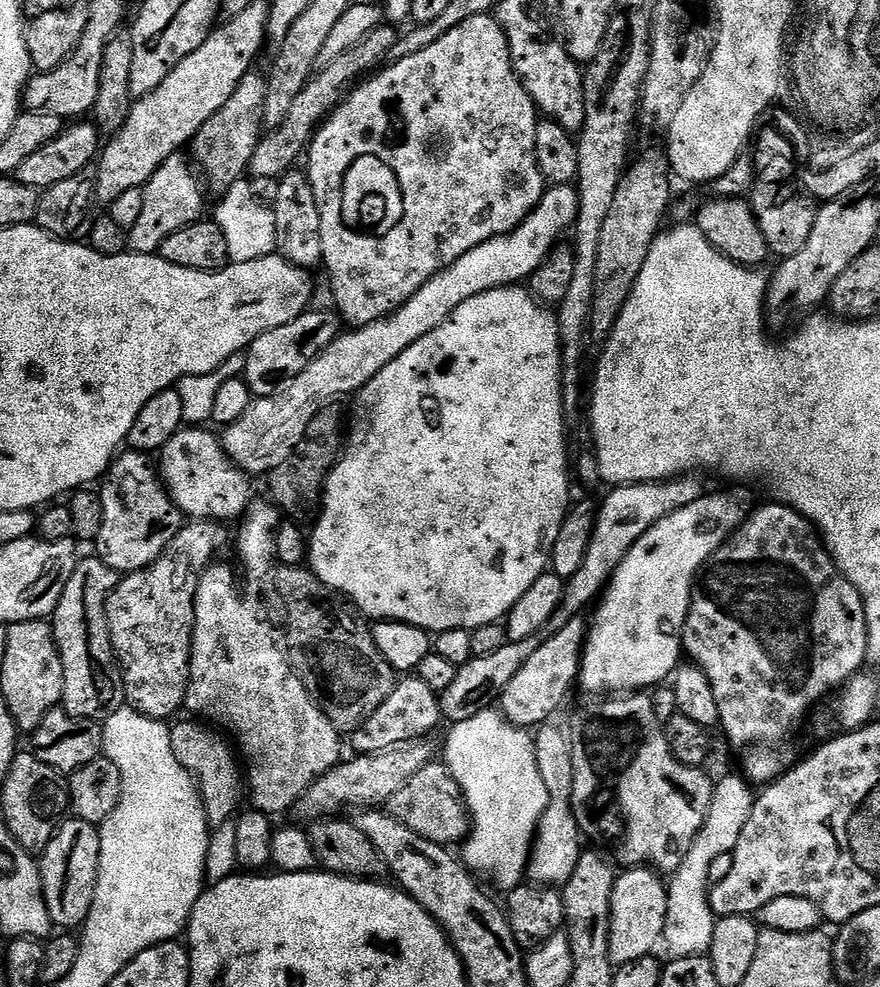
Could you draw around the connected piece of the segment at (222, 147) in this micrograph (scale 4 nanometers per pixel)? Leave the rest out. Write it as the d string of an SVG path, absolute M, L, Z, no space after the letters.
M253 70L242 78L238 90L230 94L226 106L198 130L190 145L190 156L202 177L202 184L213 197L219 198L234 186L234 182L245 179L250 158L254 158L254 150L260 137L264 135L264 107L266 106L267 75L263 71Z

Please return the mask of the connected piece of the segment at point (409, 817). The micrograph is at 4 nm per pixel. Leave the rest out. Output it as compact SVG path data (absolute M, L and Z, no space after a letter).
M443 762L422 766L422 770L418 770L410 782L406 782L406 786L398 789L398 794L389 798L386 811L389 816L402 822L402 826L410 826L414 834L422 834L422 838L445 846L466 841L472 826L463 791Z

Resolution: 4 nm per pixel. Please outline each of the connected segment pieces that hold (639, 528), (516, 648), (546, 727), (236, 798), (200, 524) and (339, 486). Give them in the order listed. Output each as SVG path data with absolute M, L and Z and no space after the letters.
M685 474L670 480L651 480L645 484L622 484L611 489L612 492L603 501L598 504L596 512L596 521L594 522L594 534L590 534L590 546L586 546L586 558L582 558L582 566L573 576L571 576L564 585L564 597L558 606L558 610L554 614L554 618L550 618L550 622L544 627L543 635L545 637L558 634L558 630L562 630L562 626L566 626L572 620L581 617L582 613L592 602L608 587L609 580L618 570L618 566L622 566L622 562L626 558L626 554L630 554L630 550L634 546L634 542L638 542L638 538L642 538L642 534L646 534L646 530L650 530L650 526L654 526L662 518L666 518L674 510L682 510L682 506L690 506L690 502L698 502L698 498L705 495L706 488L699 480L699 475Z
M531 636L522 642L509 642L506 646L502 646L502 650L494 650L494 654L473 656L470 662L456 669L454 682L450 682L450 686L446 686L446 690L439 693L441 717L445 721L456 724L473 718L484 710L489 703L487 700L491 696L492 699L499 697L510 682L510 678L514 678L514 674L518 674L518 670L526 666L526 658L530 658L530 654L538 650L540 642L540 636Z
M550 722L542 724L535 731L533 739L538 770L548 790L550 802L538 822L531 848L528 876L533 883L541 886L562 886L574 872L582 851L582 836L571 801L574 782L572 745L565 731L563 734Z
M187 718L171 727L171 745L179 764L193 775L200 789L200 797L207 811L209 823L216 827L226 821L228 823L239 811L238 806L244 791L244 774L239 759L231 743L211 725Z
M192 520L187 526L180 529L179 534L166 546L166 550L150 566L146 566L137 572L129 572L121 579L118 587L113 590L106 606L106 618L108 619L108 633L112 639L112 651L116 653L116 658L120 666L120 671L124 678L124 698L135 712L141 712L144 716L149 716L152 720L171 721L171 716L176 711L184 708L184 699L188 693L188 679L190 678L190 666L192 665L192 635L196 625L196 591L200 585L200 579L204 577L205 572L212 567L216 556L224 547L229 547L230 532L228 532L223 523L218 520Z
M509 286L486 290L486 294L462 302L442 326L430 330L426 338L414 342L414 346L387 364L355 397L352 428L350 424L340 458L328 472L320 517L312 532L310 528L306 564L311 572L329 590L351 602L361 617L372 622L397 620L435 634L459 628L471 630L503 621L514 602L518 602L518 598L522 598L522 594L526 594L549 567L554 538L558 538L558 530L562 530L562 522L570 511L570 456L568 460L560 349L560 331L555 315L527 287Z

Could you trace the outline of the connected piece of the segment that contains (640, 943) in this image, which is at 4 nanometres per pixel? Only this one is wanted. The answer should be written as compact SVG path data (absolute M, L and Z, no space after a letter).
M647 866L629 868L617 875L610 906L610 958L613 965L634 962L634 958L649 955L652 947L661 943L667 909L668 889L653 869Z

